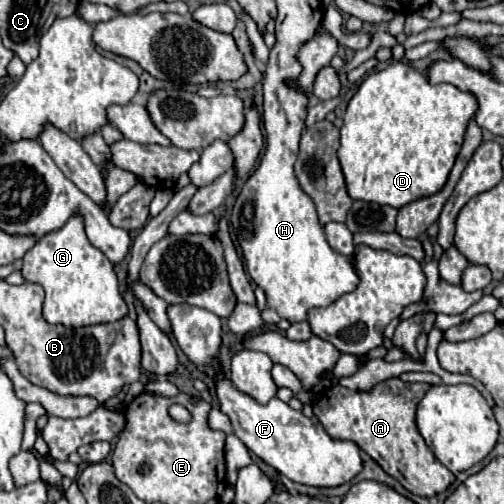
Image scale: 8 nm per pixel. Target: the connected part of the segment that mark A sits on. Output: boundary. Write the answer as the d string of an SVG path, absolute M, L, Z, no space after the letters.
M388 378L376 384L372 392L350 392L336 384L314 402L314 414L334 440L356 442L408 492L430 498L444 492L454 482L454 474L438 464L416 428L416 406L428 388L430 384L410 384L400 378Z

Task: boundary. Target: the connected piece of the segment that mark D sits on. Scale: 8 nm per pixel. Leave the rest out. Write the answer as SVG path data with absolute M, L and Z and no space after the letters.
M392 62L380 72L370 74L348 102L344 124L340 128L342 146L338 150L348 194L352 200L386 204L402 208L414 200L440 192L448 180L454 160L460 152L468 120L476 114L476 98L452 84L430 84L424 72L404 62Z

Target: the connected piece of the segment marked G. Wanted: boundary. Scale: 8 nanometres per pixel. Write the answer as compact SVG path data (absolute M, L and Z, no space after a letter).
M72 214L72 218L60 230L44 234L24 254L20 272L28 282L36 282L44 288L44 318L50 324L80 328L116 322L128 314L126 302L120 296L120 284L114 266L98 248L88 242L82 214Z

